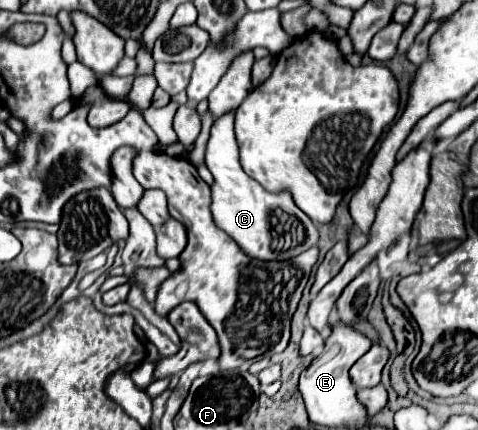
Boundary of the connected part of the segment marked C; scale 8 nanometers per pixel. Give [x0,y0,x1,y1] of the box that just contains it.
[206,114,318,262]

